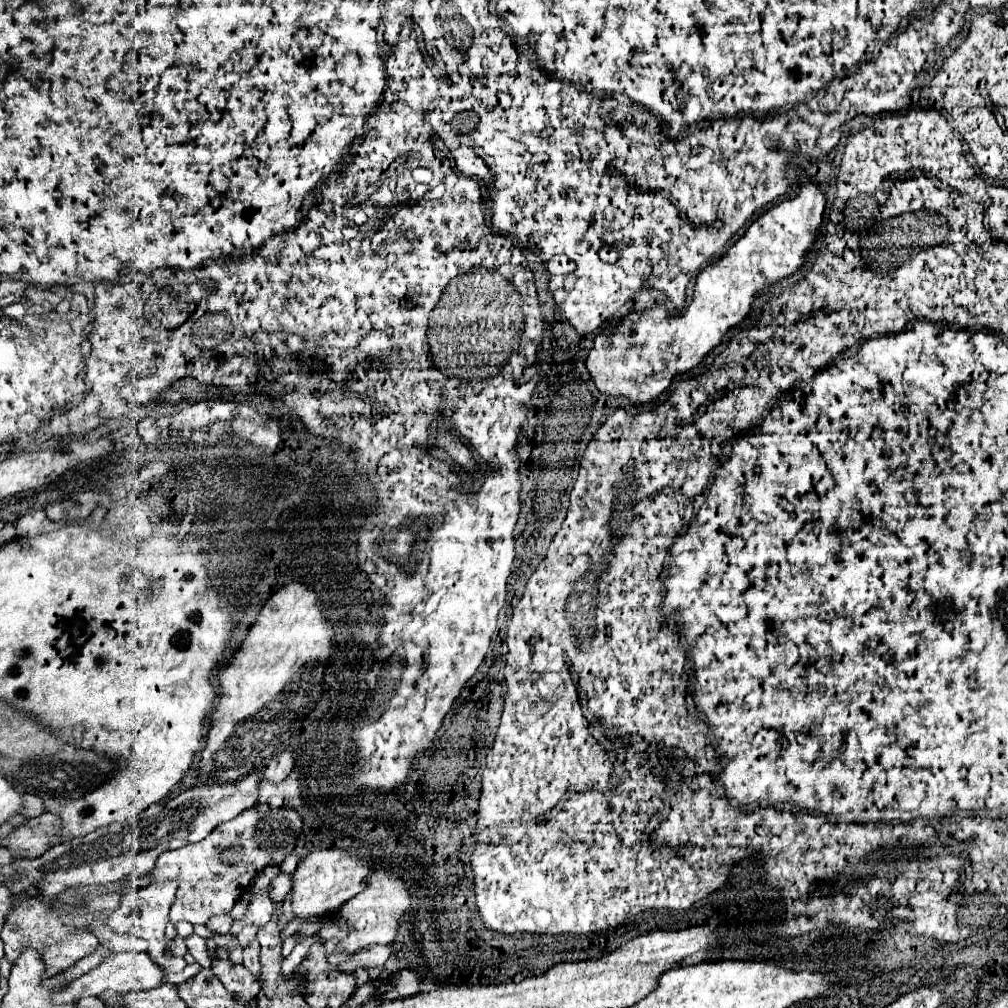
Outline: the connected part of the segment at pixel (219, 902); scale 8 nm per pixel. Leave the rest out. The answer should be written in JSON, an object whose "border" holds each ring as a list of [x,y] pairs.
{"border":[[[254,805],[230,821],[220,823],[200,843],[166,851],[158,857],[152,869],[152,881],[176,879],[178,895],[170,909],[170,921],[188,921],[192,925],[206,925],[212,915],[228,913],[234,901],[240,899],[244,887],[266,865],[280,865],[296,847],[302,833],[302,819],[294,807]]]}

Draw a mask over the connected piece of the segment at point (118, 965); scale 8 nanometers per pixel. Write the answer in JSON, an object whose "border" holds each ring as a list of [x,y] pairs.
{"border":[[[144,951],[144,953],[112,953],[110,957],[106,957],[96,969],[92,969],[90,973],[78,977],[72,981],[72,987],[68,987],[68,991],[64,991],[64,995],[56,995],[56,1003],[68,1003],[68,999],[82,999],[82,997],[98,997],[102,991],[120,991],[120,993],[130,993],[130,991],[150,991],[156,989],[164,983],[164,975],[166,971],[152,961],[152,957]]]}

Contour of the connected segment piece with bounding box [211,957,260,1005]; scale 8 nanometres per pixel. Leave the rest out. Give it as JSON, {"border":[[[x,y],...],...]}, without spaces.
{"border":[[[219,957],[211,958],[211,961],[211,970],[215,977],[237,1001],[246,1005],[257,996],[260,984],[242,964],[234,964]]]}

